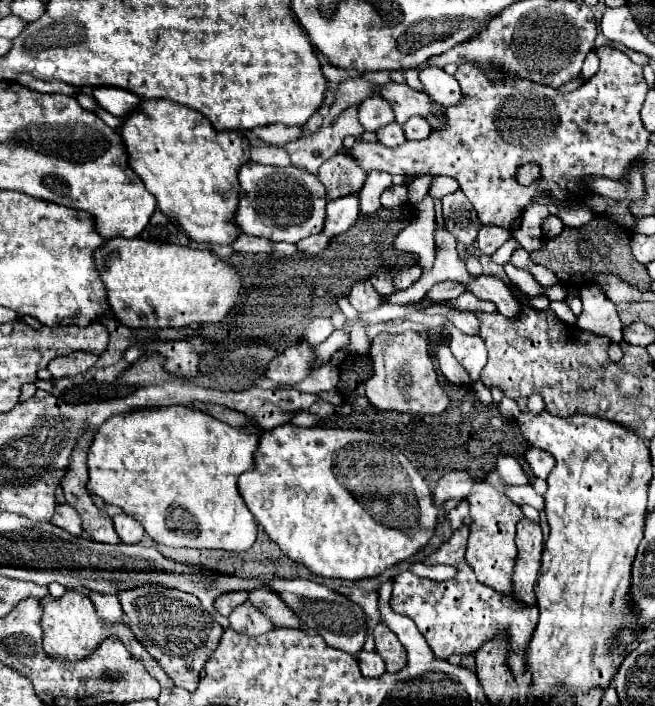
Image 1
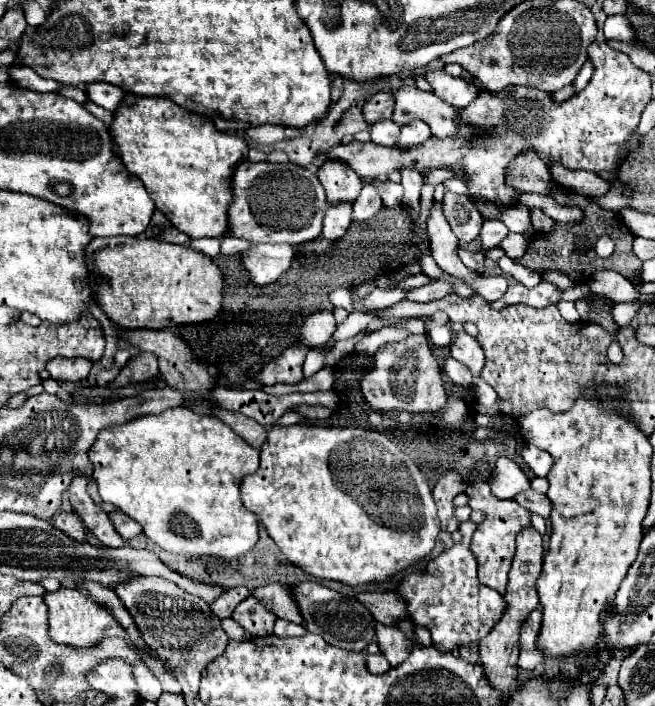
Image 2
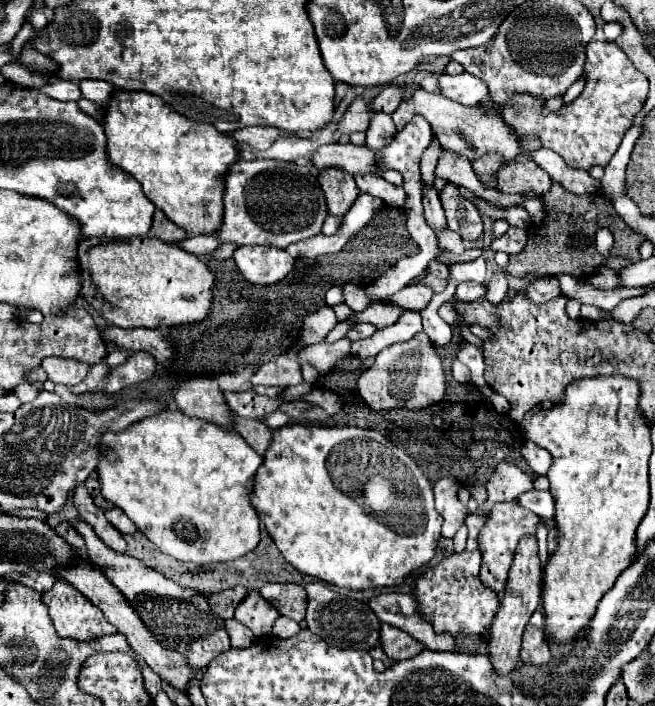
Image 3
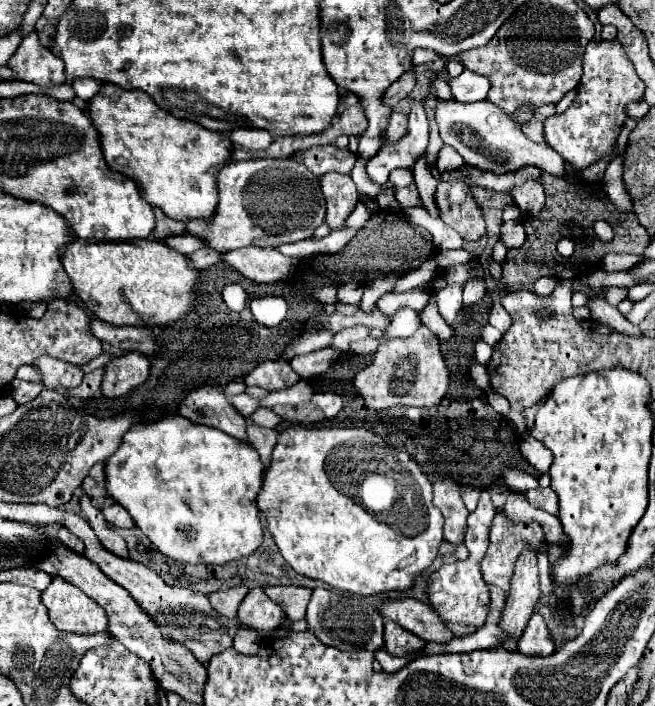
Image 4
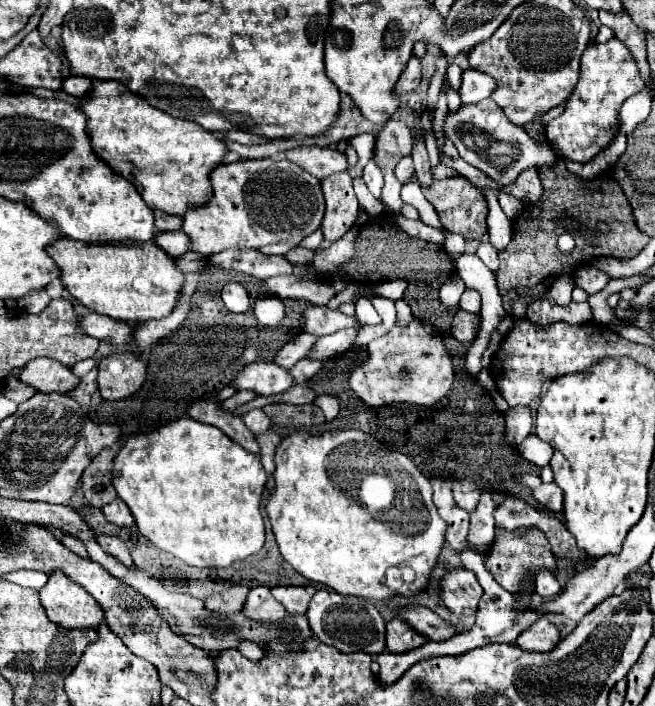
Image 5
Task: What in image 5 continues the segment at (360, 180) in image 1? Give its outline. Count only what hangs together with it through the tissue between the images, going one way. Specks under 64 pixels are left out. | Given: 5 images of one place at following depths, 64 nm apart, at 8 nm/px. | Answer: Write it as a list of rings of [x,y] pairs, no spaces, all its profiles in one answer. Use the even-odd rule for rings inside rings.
[[[348,172],[328,176],[320,180],[320,184],[326,198],[326,214],[320,228],[324,240],[318,250],[326,250],[354,226],[358,218],[358,200],[352,190],[352,178]]]

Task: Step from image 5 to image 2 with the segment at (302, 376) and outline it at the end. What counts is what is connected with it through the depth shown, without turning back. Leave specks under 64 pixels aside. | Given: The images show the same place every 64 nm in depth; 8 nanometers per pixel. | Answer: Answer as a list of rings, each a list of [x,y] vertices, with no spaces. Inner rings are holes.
[[[364,332],[358,333],[354,338],[348,338],[348,340],[340,340],[336,342],[328,352],[326,352],[326,358],[324,358],[324,366],[334,366],[340,358],[348,356],[354,352],[354,344],[359,342],[364,336],[368,334]]]

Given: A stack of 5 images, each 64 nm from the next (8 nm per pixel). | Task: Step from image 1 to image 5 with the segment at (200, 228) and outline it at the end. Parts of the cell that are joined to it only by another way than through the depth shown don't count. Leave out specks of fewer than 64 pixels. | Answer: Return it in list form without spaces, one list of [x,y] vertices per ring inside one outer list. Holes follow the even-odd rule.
[[[92,80],[90,92],[80,100],[86,114],[86,132],[92,150],[116,174],[128,178],[150,208],[184,216],[192,204],[206,204],[210,198],[210,170],[226,152],[224,140],[206,132],[196,122],[172,118],[152,108],[142,96],[128,92],[116,80]]]

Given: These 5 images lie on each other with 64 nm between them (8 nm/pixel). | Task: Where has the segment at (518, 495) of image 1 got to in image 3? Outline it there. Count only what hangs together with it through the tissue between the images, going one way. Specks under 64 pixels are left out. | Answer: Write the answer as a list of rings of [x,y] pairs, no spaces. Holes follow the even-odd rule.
[[[528,490],[520,494],[520,504],[540,518],[552,518],[554,516],[554,498],[548,490]]]

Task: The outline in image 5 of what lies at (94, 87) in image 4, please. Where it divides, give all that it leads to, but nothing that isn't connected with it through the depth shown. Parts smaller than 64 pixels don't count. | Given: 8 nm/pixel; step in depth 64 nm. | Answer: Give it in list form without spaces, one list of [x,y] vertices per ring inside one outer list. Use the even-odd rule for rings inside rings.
[[[68,76],[62,80],[62,90],[76,98],[84,98],[84,94],[88,94],[90,86],[92,86],[92,82],[84,76]]]

